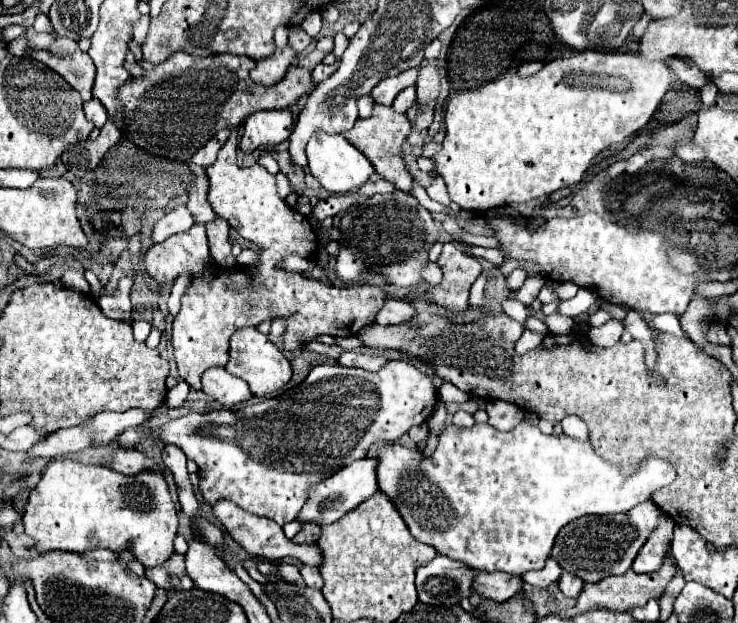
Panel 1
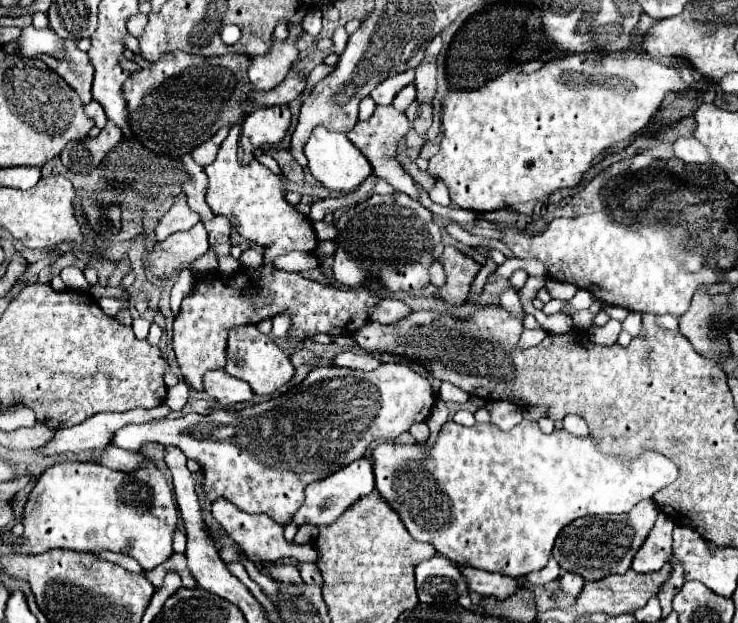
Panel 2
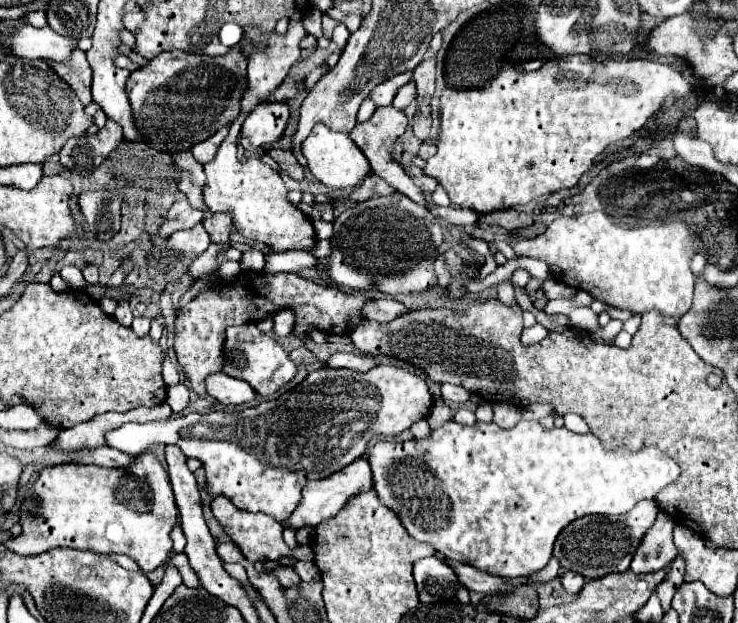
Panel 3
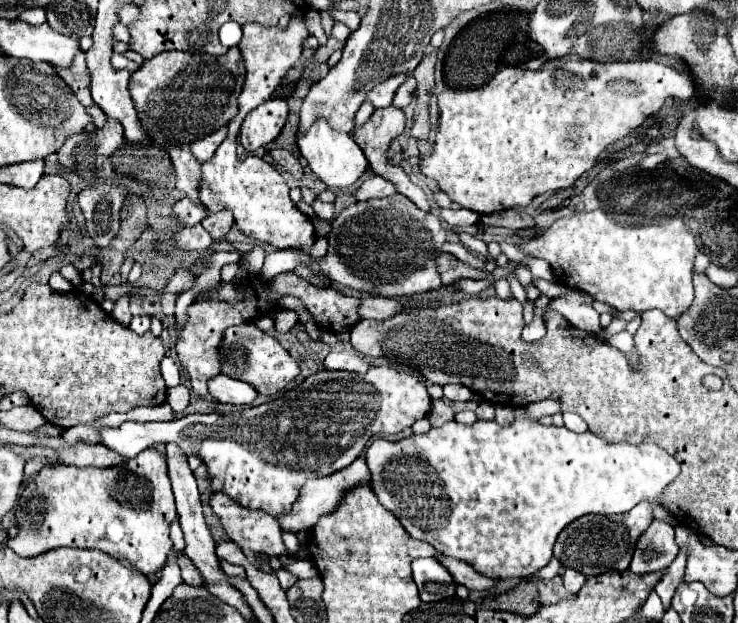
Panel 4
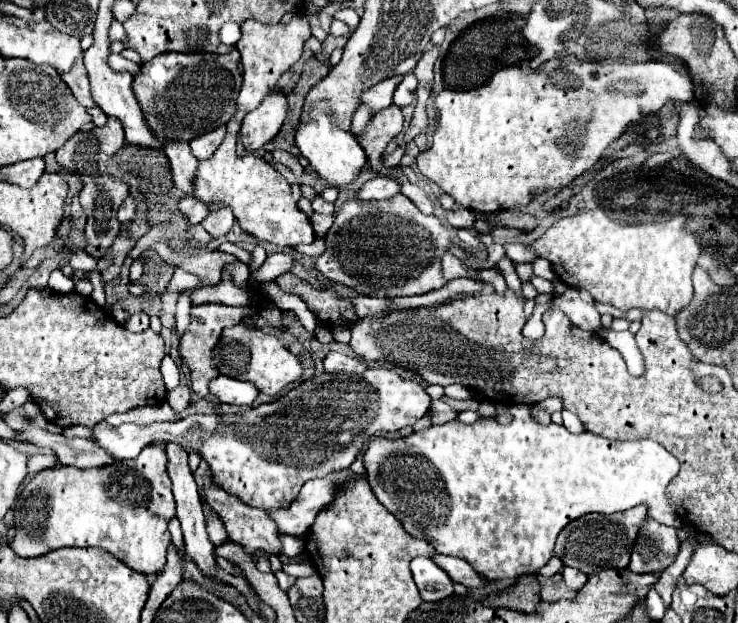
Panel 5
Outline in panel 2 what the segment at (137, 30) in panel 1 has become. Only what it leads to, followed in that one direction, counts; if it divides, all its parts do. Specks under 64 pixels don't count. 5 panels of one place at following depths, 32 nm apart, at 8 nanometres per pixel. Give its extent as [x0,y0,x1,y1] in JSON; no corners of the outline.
[127,14,146,36]

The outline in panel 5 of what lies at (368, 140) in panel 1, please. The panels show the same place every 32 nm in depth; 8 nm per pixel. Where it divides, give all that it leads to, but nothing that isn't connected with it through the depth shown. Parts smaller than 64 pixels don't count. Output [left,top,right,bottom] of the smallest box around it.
[358,104,434,214]

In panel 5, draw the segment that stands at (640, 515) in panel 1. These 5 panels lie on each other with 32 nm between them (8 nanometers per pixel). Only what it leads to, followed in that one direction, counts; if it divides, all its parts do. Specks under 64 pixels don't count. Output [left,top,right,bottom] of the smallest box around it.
[554,504,648,574]

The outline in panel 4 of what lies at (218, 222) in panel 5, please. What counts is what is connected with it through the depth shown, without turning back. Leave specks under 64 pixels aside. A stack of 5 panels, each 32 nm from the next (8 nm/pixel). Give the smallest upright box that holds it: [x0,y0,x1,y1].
[202,210,234,240]

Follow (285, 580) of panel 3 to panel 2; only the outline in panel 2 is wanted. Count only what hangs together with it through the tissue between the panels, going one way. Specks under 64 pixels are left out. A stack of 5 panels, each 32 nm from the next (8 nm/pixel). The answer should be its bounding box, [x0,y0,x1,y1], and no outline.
[261,564,302,584]

